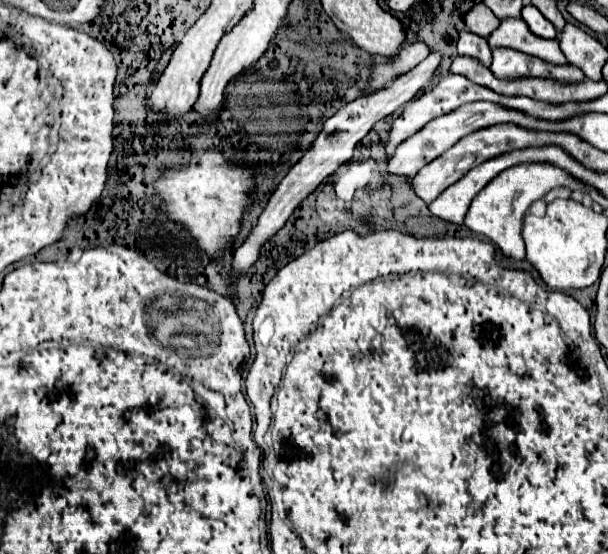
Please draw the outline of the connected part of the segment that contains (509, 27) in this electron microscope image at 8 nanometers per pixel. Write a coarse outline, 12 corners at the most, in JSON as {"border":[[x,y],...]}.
{"border":[[510,17],[488,37],[494,47],[512,47],[556,65],[566,63],[556,39],[544,41]]}

